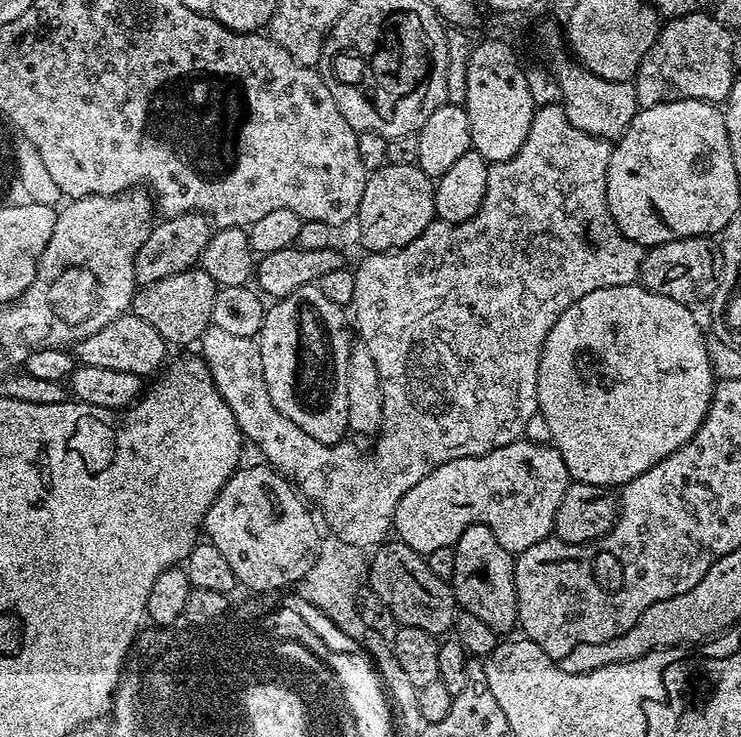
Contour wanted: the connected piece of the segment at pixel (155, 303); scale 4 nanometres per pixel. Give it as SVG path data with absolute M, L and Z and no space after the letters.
M193 266L185 272L170 274L170 278L158 278L158 282L137 287L132 295L130 312L148 322L169 345L195 345L204 331L212 327L217 287L210 274L206 274L199 266Z

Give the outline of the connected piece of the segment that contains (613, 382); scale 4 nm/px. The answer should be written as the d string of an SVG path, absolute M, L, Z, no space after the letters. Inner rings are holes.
M635 283L594 290L578 298L578 302L571 304L558 318L558 322L554 322L550 334L546 334L538 366L538 416L541 421L544 419L544 424L552 435L551 447L562 454L562 462L566 462L566 470L573 481L581 484L623 486L638 478L638 474L650 470L650 466L662 462L662 458L674 454L674 450L690 442L690 438L694 438L698 426L702 426L708 408L712 405L714 369L708 357L708 347L704 345L705 329L700 329L692 312L695 311L689 305L674 302L662 294L654 294L649 288Z

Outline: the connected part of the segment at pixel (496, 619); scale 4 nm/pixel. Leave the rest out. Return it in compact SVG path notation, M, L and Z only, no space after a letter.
M486 524L470 526L454 545L454 574L451 578L457 605L463 611L474 614L497 634L508 632L517 627L516 618L516 562L513 553L507 552L494 538Z

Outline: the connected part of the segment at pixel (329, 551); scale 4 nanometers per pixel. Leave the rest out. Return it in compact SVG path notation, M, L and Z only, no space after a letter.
M328 536L321 541L319 556L302 582L305 598L310 600L313 606L320 610L342 633L356 640L363 639L367 632L356 608L356 598L363 585L367 565L368 556L362 548L350 546L349 543L344 543L336 537Z

